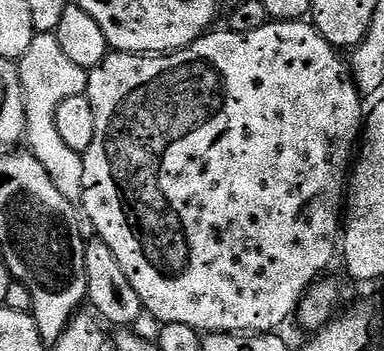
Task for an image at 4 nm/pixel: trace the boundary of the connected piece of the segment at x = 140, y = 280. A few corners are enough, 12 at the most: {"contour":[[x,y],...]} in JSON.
{"contour":[[305,19],[89,70],[83,206],[144,312],[271,333],[363,95]]}

